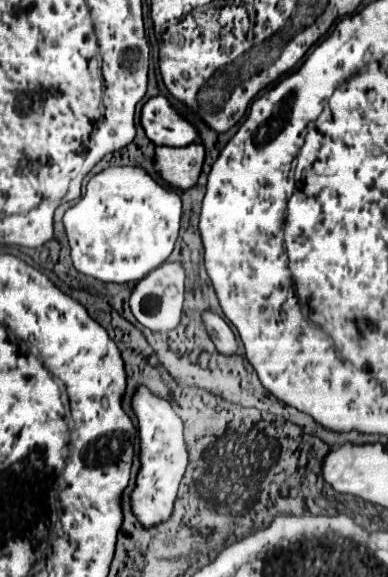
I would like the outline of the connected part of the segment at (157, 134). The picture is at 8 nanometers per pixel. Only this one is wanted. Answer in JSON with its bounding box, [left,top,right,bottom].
[142,97,198,147]

